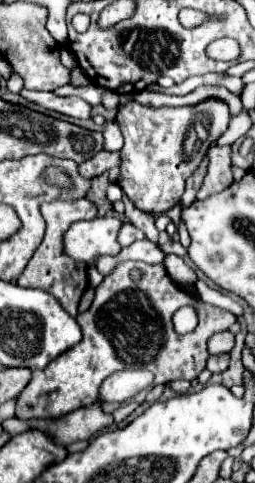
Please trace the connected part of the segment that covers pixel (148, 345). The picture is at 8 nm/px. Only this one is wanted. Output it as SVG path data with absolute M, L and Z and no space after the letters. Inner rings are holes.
M120 262L96 288L96 298L90 310L76 318L80 326L86 326L84 338L74 348L54 358L44 370L34 370L32 380L18 398L16 418L60 418L94 402L100 404L104 412L114 412L118 404L102 402L98 390L110 374L124 368L150 370L154 374L154 384L198 378L210 356L206 346L208 338L228 330L236 322L236 316L202 302L198 306L198 326L182 336L172 328L172 316L186 304L192 304L192 296L178 288L164 266ZM132 270L140 270L142 276L134 280L130 276Z

